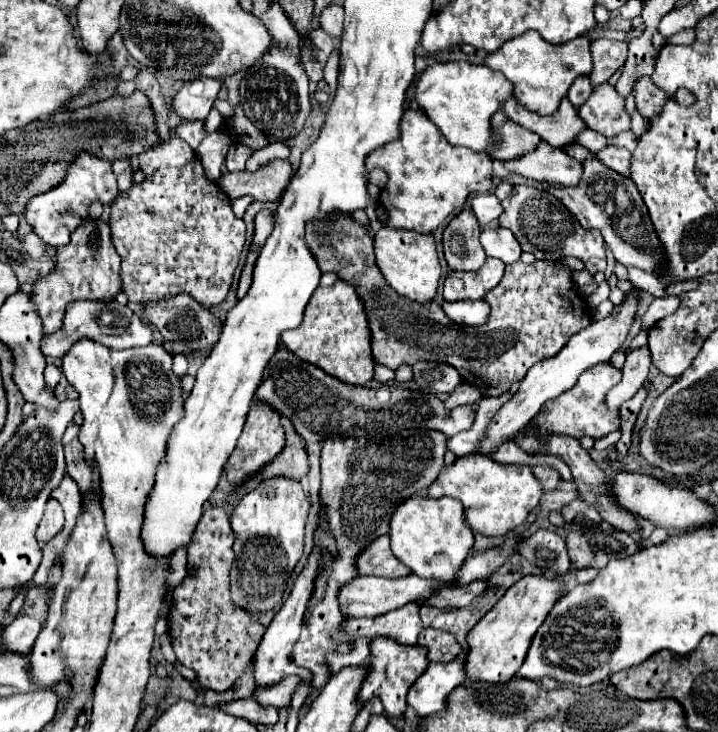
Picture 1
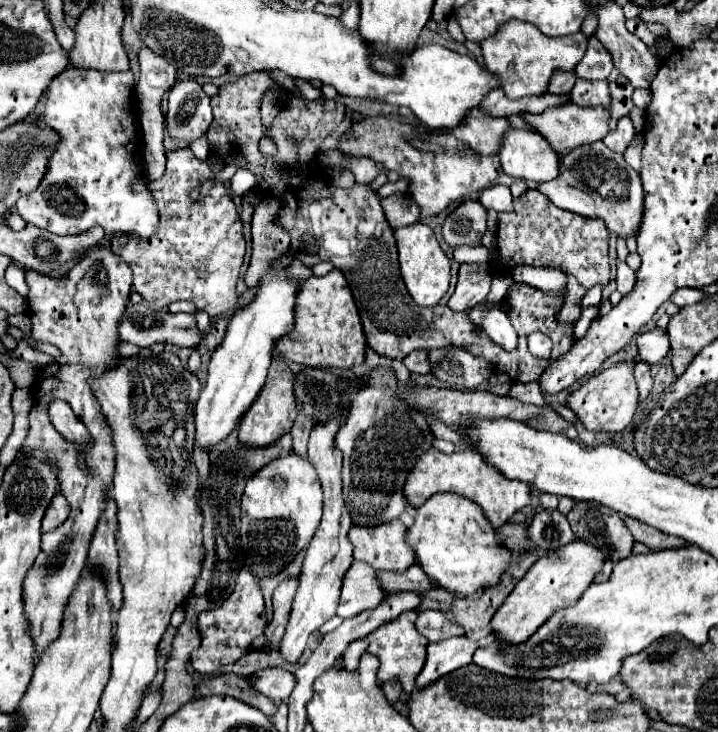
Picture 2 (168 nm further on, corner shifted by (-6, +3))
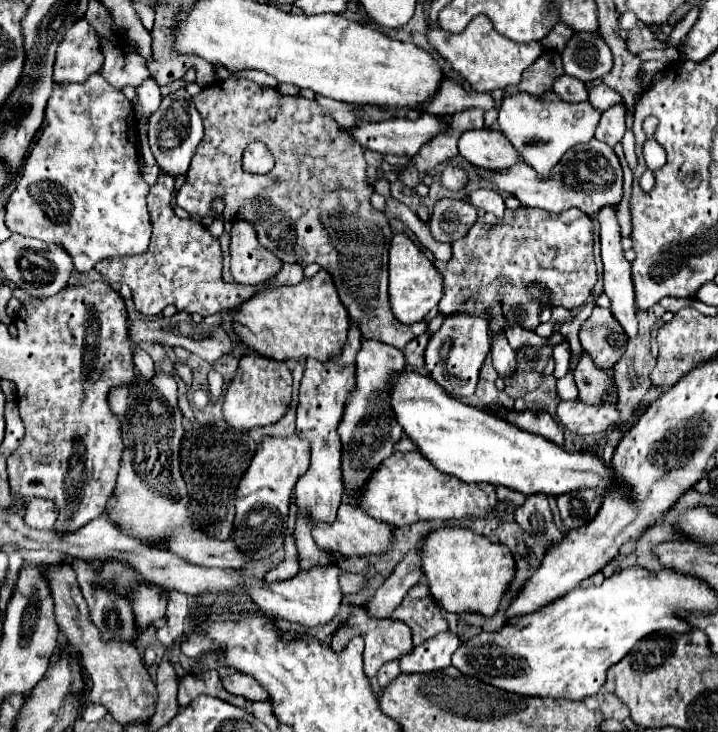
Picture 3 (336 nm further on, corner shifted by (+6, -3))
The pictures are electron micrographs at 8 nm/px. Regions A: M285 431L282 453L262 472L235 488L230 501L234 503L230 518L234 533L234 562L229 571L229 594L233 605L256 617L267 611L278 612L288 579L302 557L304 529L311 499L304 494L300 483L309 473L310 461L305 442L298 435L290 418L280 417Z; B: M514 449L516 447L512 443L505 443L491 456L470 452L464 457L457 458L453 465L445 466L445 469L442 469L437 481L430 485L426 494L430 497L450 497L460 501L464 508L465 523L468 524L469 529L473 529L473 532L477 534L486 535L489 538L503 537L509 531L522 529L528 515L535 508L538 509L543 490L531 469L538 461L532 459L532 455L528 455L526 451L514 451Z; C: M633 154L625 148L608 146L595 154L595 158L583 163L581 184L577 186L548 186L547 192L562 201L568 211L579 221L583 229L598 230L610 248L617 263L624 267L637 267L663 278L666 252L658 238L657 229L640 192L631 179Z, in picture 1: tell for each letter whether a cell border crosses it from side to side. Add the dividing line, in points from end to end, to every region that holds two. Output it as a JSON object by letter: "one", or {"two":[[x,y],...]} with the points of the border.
{"A":{"two":[[299,481],[280,475],[263,478],[234,503]]},"B":{"two":[[490,456],[502,464],[522,463],[527,464],[530,468]]},"C":{"two":[[595,158],[612,171],[619,172],[630,178]]}}

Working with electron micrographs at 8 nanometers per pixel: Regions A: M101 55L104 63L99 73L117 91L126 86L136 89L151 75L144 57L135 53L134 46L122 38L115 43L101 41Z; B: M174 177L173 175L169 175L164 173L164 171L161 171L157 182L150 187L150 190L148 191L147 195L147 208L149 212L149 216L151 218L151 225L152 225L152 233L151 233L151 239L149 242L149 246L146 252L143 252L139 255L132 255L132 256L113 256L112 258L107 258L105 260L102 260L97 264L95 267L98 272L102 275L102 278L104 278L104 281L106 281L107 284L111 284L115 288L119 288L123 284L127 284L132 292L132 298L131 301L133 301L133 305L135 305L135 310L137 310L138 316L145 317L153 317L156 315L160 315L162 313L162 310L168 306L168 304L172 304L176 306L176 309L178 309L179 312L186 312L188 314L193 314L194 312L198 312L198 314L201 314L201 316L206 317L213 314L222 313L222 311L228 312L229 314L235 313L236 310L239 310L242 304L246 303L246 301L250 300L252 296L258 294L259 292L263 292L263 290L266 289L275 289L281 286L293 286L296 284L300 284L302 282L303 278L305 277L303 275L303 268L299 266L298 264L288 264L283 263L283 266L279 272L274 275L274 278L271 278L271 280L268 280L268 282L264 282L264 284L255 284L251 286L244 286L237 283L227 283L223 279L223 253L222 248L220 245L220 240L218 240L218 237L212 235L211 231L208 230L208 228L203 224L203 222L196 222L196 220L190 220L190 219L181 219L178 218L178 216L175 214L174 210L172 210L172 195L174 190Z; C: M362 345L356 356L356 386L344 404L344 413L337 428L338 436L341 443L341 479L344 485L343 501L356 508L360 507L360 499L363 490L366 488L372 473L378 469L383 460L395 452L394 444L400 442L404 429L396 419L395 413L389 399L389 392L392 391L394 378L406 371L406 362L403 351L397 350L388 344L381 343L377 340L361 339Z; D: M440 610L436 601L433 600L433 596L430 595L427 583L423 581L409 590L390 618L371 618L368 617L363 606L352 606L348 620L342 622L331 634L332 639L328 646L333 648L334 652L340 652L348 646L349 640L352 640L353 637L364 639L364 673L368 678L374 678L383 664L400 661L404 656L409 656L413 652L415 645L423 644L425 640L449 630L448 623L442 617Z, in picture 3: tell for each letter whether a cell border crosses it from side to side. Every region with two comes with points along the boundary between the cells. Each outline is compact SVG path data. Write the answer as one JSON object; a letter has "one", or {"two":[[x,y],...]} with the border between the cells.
{"A":"one","B":"one","C":"one","D":{"two":[[390,617],[401,619],[407,625],[410,629],[414,645]]}}

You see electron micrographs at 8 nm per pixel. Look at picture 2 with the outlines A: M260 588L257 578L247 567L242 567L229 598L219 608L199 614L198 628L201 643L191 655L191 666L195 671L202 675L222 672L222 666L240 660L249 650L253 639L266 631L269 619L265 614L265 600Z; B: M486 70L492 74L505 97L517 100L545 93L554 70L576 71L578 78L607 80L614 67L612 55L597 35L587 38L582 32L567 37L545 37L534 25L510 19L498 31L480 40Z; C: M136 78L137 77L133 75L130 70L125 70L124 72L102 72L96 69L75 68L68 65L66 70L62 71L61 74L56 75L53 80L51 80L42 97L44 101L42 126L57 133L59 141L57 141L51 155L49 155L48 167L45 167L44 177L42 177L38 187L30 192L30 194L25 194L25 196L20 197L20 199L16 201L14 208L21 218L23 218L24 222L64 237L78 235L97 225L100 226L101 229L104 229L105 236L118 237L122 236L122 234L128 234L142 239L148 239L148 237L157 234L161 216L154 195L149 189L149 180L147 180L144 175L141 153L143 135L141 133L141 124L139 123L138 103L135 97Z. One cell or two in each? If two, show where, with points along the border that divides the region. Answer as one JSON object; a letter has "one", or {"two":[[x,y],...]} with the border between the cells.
{"A":"one","B":{"two":[[589,38],[583,56],[575,64],[574,69]]},"C":"one"}

